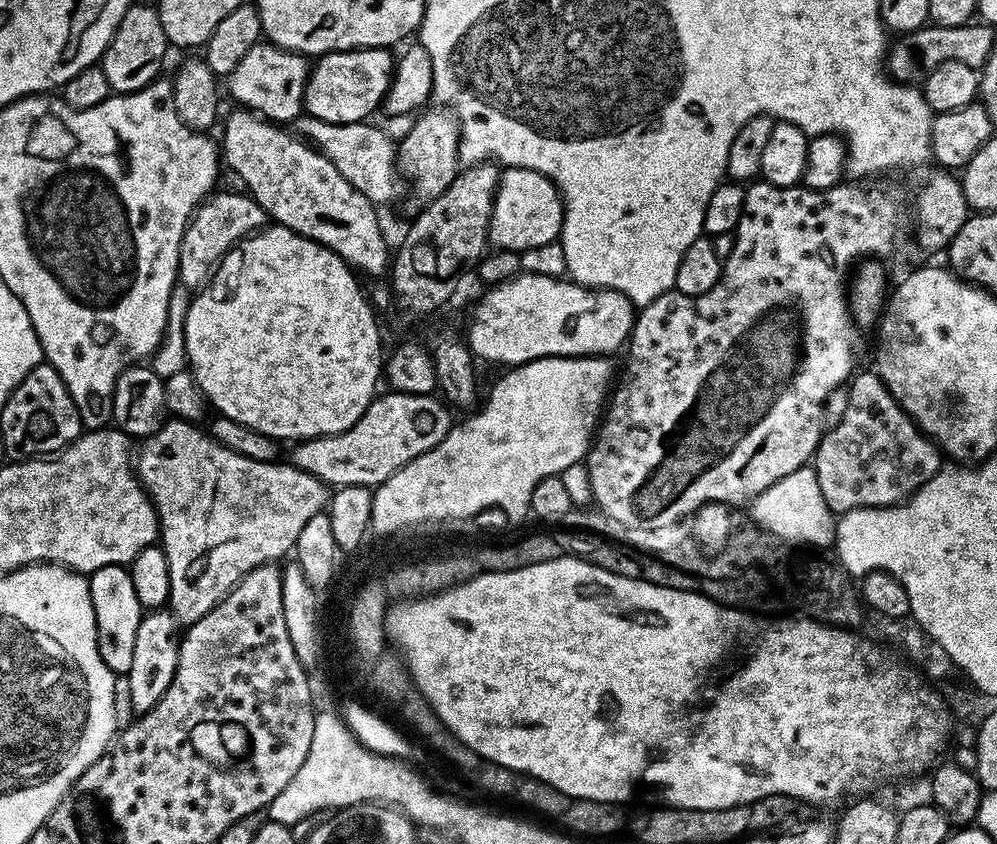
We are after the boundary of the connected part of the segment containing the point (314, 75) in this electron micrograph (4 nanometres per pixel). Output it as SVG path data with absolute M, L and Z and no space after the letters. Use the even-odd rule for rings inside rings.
M351 48L348 52L325 52L323 56L319 57L311 65L309 74L308 74L308 85L304 91L304 112L307 115L313 116L314 118L322 118L322 122L338 122L339 124L358 124L369 119L368 116L372 111L379 109L381 104L384 101L384 96L388 92L389 86L393 80L394 73L394 56L391 56L393 53L387 48Z

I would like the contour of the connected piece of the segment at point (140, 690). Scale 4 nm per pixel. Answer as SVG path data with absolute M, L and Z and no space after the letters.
M148 610L140 617L138 634L134 638L134 659L126 673L128 680L128 700L136 714L149 712L166 694L178 666L181 637L176 636L178 625L171 611Z

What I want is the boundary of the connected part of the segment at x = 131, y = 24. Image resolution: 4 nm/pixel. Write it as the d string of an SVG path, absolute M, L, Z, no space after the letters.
M133 3L122 14L116 32L102 57L102 67L109 80L113 93L137 92L151 84L161 75L160 67L164 64L164 55L170 51L166 30L162 30L162 18L155 7L148 4Z

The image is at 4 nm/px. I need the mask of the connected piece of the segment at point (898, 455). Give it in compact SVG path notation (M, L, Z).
M872 370L859 372L855 373L847 389L848 405L845 406L840 421L821 435L814 457L822 498L826 498L826 506L834 514L843 514L855 508L889 508L902 504L927 480L934 478L934 474L942 467L942 453L936 443L925 436L920 427L904 413L888 387L880 381L879 375Z

